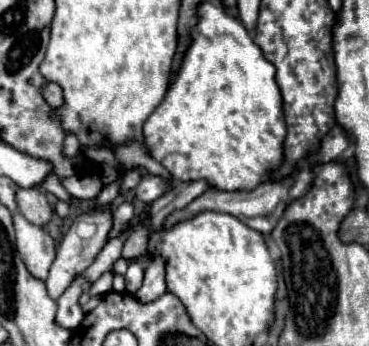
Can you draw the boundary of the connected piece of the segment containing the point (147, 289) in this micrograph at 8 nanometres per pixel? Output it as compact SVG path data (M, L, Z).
M153 257L149 261L149 265L145 267L145 281L143 281L143 285L141 285L141 289L137 291L135 297L141 303L149 303L149 301L155 301L165 291L167 291L165 259L163 257Z

